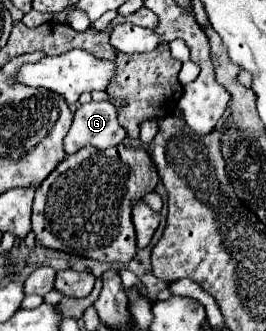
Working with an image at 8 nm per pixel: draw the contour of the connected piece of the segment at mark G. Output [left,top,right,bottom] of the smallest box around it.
[65,101,127,153]

